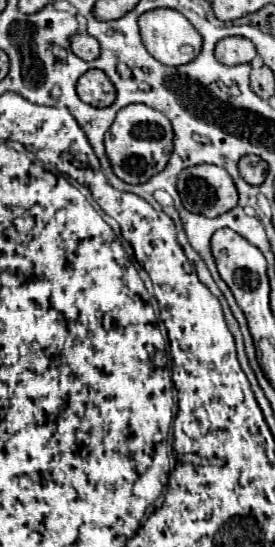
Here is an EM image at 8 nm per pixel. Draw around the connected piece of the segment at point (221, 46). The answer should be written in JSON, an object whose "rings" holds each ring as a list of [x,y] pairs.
{"rings":[[[226,37],[216,45],[216,59],[224,65],[250,63],[256,57],[256,47],[246,37]]]}

